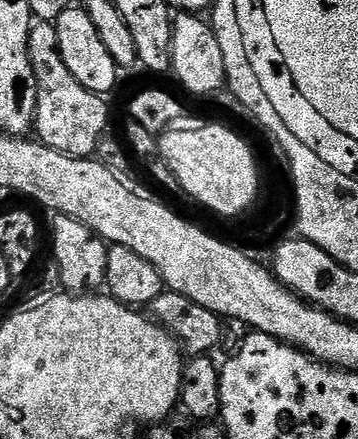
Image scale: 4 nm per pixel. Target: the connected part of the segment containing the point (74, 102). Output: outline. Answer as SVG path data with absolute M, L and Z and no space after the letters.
M34 21L27 36L27 52L37 81L36 137L44 146L60 154L72 158L93 158L109 126L106 99L100 94L92 94L79 84L79 80L75 80L75 76L71 76L59 53L59 32L54 23Z

